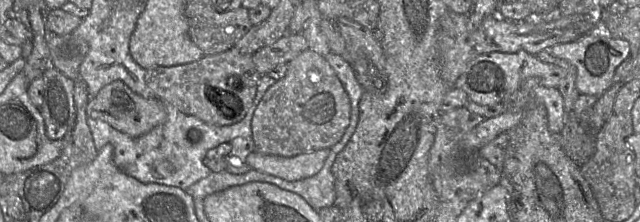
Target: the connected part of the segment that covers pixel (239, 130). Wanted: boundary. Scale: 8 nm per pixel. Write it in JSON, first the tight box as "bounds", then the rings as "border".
{"bounds":[87,74,275,191],"border":[[[267,74],[261,75],[255,98],[246,116],[240,122],[232,125],[211,125],[195,116],[184,114],[170,105],[165,105],[167,117],[162,124],[136,138],[114,129],[101,119],[87,117],[87,124],[96,150],[100,151],[106,144],[111,144],[114,147],[113,162],[123,173],[144,184],[157,183],[178,187],[185,191],[212,173],[204,164],[204,159],[210,149],[222,143],[230,143],[238,137],[251,137],[251,121],[255,109],[267,89],[275,82]]]}

